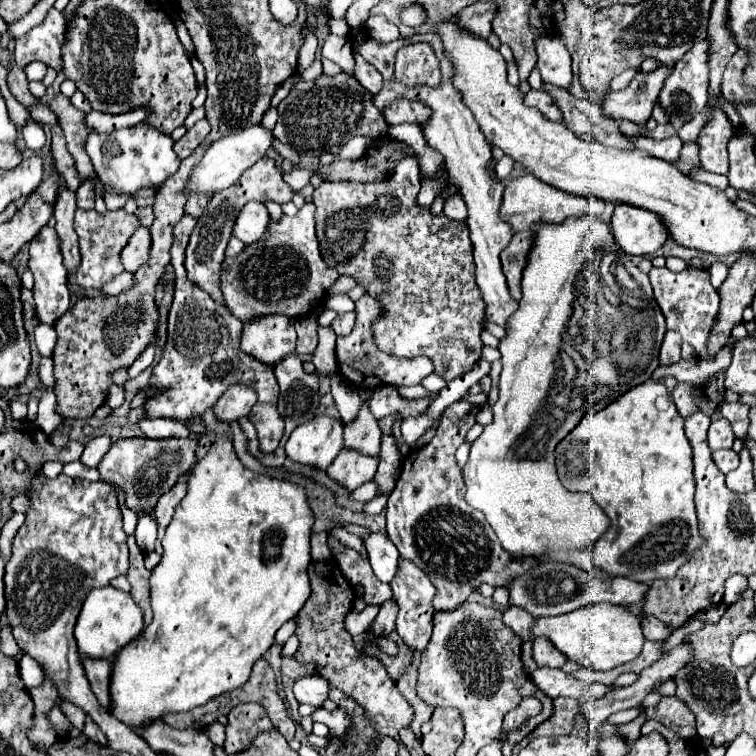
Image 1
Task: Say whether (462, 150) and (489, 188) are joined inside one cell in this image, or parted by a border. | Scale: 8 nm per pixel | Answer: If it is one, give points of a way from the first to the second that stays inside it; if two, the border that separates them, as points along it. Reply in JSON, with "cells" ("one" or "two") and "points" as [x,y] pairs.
{"cells":"one","points":[[472,167]]}

